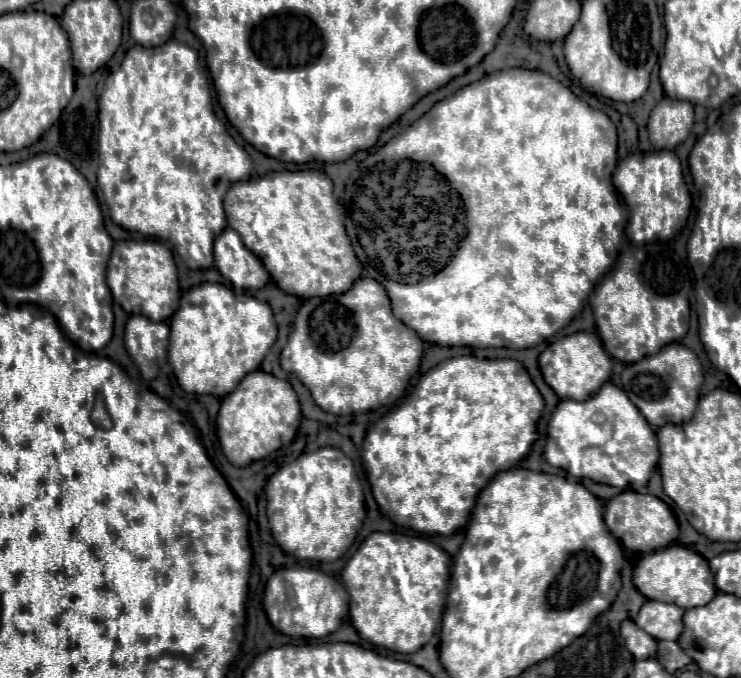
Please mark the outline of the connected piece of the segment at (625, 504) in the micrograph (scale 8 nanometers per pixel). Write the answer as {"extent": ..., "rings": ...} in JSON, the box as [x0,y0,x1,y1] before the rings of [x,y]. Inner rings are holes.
{"extent":[604,490,678,552],"rings":[[[626,490],[608,502],[604,522],[610,528],[612,536],[618,538],[620,544],[632,552],[654,552],[678,538],[678,522],[672,516],[672,510],[656,496],[638,494],[632,490]]]}

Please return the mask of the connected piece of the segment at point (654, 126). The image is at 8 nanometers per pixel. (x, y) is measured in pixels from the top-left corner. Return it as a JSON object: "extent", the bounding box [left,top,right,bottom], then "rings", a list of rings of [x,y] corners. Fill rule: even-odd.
{"extent":[648,96,694,150],"rings":[[[664,96],[648,120],[650,142],[658,150],[674,150],[684,142],[694,124],[694,108],[686,100]]]}

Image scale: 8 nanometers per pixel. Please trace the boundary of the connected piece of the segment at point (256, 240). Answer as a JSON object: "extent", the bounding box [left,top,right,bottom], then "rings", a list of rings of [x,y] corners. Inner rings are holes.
{"extent":[224,170,362,298],"rings":[[[282,170],[236,182],[224,196],[224,210],[228,226],[240,234],[244,246],[262,260],[278,288],[288,294],[298,298],[340,294],[362,272],[336,208],[332,180],[322,170]]]}

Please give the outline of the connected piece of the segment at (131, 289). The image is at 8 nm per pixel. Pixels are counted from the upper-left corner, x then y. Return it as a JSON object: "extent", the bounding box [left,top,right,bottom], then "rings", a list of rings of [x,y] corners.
{"extent":[106,240,180,322],"rings":[[[158,240],[116,242],[110,262],[108,262],[106,280],[108,280],[108,288],[114,300],[128,314],[142,314],[154,322],[164,322],[178,308],[180,286],[178,286],[174,256],[170,248]]]}

